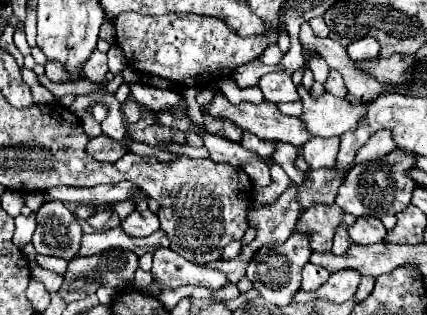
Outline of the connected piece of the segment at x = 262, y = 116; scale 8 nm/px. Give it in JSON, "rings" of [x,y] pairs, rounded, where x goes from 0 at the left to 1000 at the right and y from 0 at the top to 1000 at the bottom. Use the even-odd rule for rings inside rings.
{"rings":[[[508,292],[494,317],[489,337],[471,343],[475,362],[489,362],[494,375],[513,375],[513,381],[536,381],[555,400],[564,400],[574,419],[597,425],[602,438],[635,438],[635,444],[658,444],[658,451],[677,451],[696,470],[705,470],[714,457],[714,444],[724,444],[724,432],[714,432],[714,406],[705,406],[700,381],[686,368],[667,368],[653,356],[649,330],[616,317],[611,330],[593,330],[593,324],[564,324],[555,337],[546,337],[518,292]]]}

